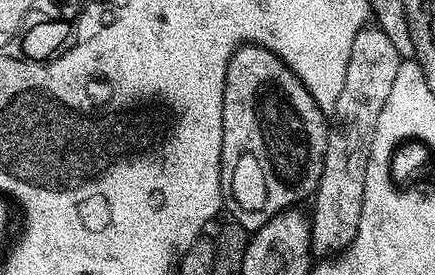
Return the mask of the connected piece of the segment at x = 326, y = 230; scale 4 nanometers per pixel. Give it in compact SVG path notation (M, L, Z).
M367 24L360 32L356 32L356 40L352 40L352 52L348 52L348 72L344 76L344 88L340 88L340 96L328 118L322 175L312 198L314 214L312 213L310 223L310 248L315 255L337 256L349 248L358 234L360 208L364 204L365 173L373 152L373 133L376 132L377 117L385 106L385 100L391 95L392 84L397 79L397 73L403 63L400 52L396 52L392 40L384 36L377 24Z

